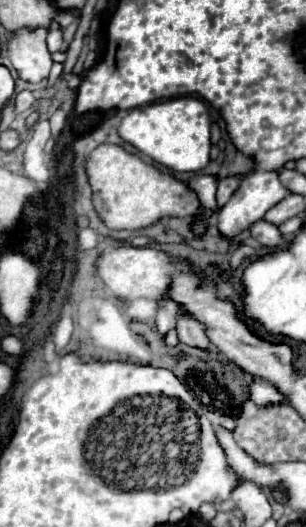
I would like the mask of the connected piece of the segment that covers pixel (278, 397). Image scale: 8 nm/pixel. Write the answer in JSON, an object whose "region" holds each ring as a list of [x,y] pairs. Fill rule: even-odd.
{"region":[[[258,378],[248,384],[248,394],[250,394],[250,400],[254,400],[258,406],[270,406],[270,404],[286,402],[286,398],[282,394],[278,394],[278,390],[274,386],[270,386],[268,382],[262,382]]]}

